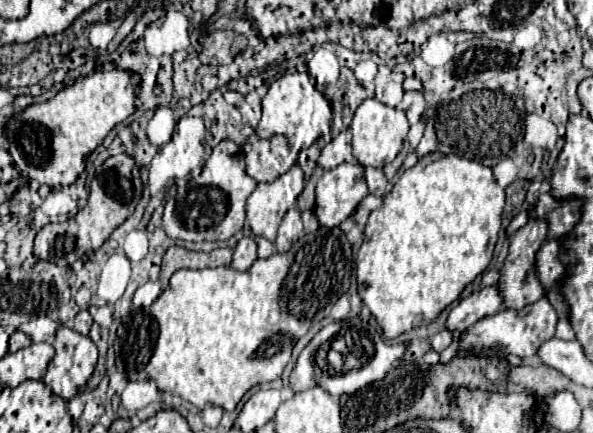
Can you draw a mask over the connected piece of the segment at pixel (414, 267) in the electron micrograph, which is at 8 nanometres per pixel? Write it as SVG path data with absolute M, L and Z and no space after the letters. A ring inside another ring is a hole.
M446 154L446 156L434 156L434 158L422 158L418 160L416 166L404 170L402 178L394 184L392 192L388 196L384 196L384 204L376 210L370 212L366 230L364 230L364 242L358 250L358 260L356 260L356 278L358 278L358 294L364 302L364 306L372 312L372 316L376 318L376 322L382 326L382 332L386 338L398 338L400 334L422 326L422 324L430 324L432 320L438 318L438 314L452 304L460 292L464 290L466 284L470 284L478 274L482 274L486 270L486 266L492 260L494 254L494 246L496 246L496 238L498 238L498 230L501 229L501 214L504 210L504 190L498 186L498 182L492 176L492 170L484 164L454 156L454 154Z

